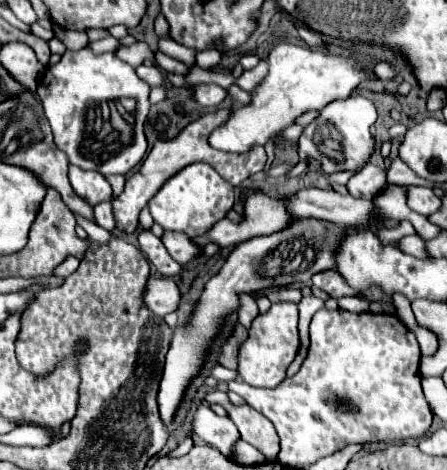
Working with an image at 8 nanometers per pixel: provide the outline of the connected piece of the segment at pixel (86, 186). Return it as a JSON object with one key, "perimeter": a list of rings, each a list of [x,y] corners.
{"perimeter":[[[71,165],[69,167],[69,181],[71,181],[73,191],[79,197],[83,197],[91,207],[95,207],[97,203],[113,199],[111,185],[107,183],[107,179],[101,173],[83,171],[83,169]]]}

